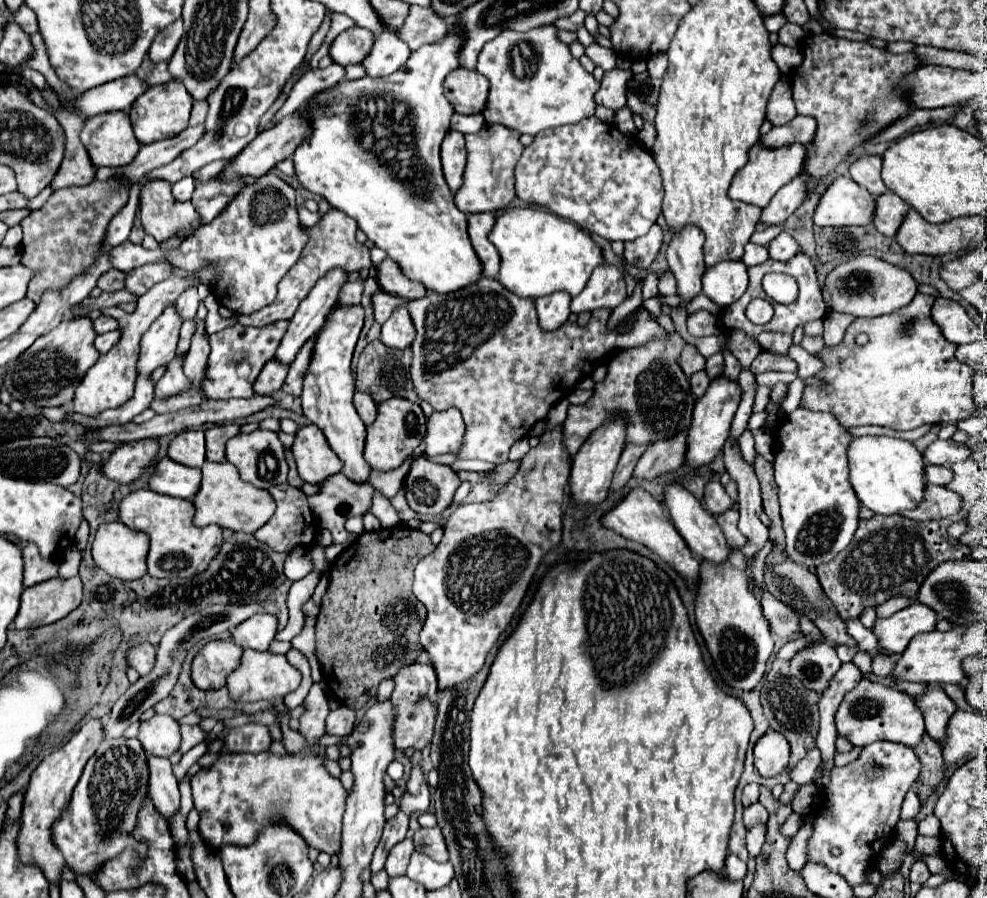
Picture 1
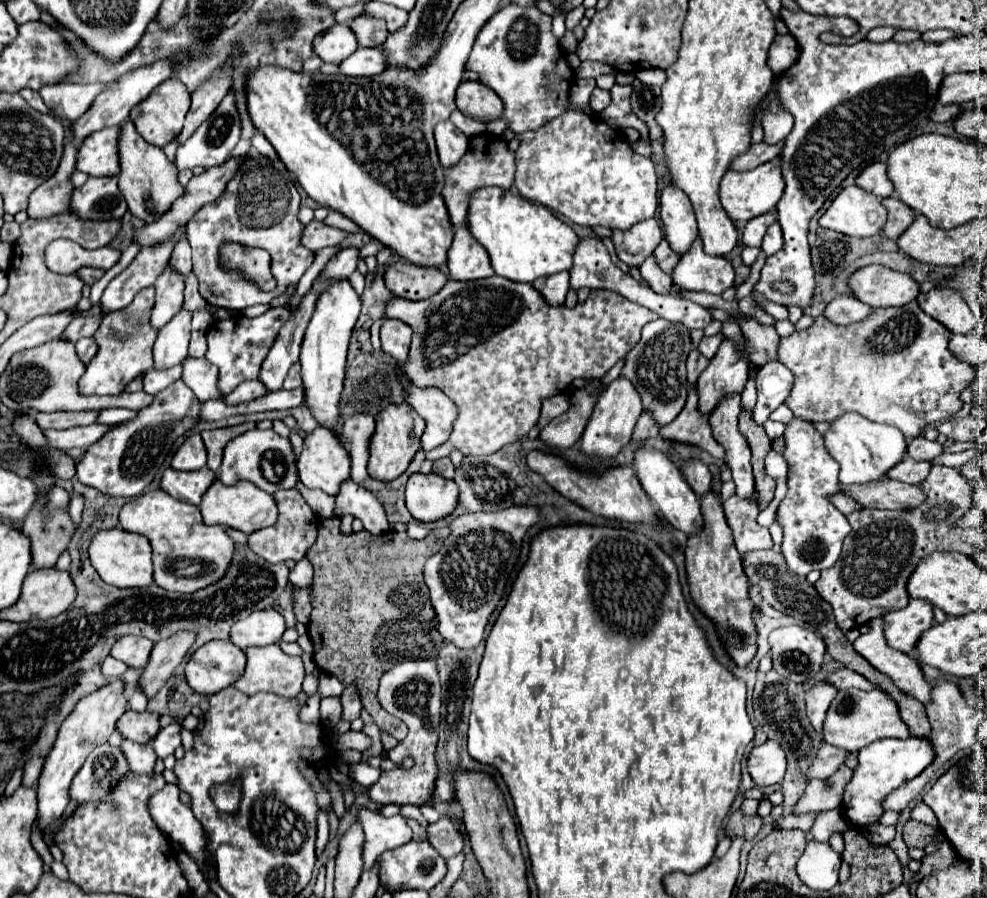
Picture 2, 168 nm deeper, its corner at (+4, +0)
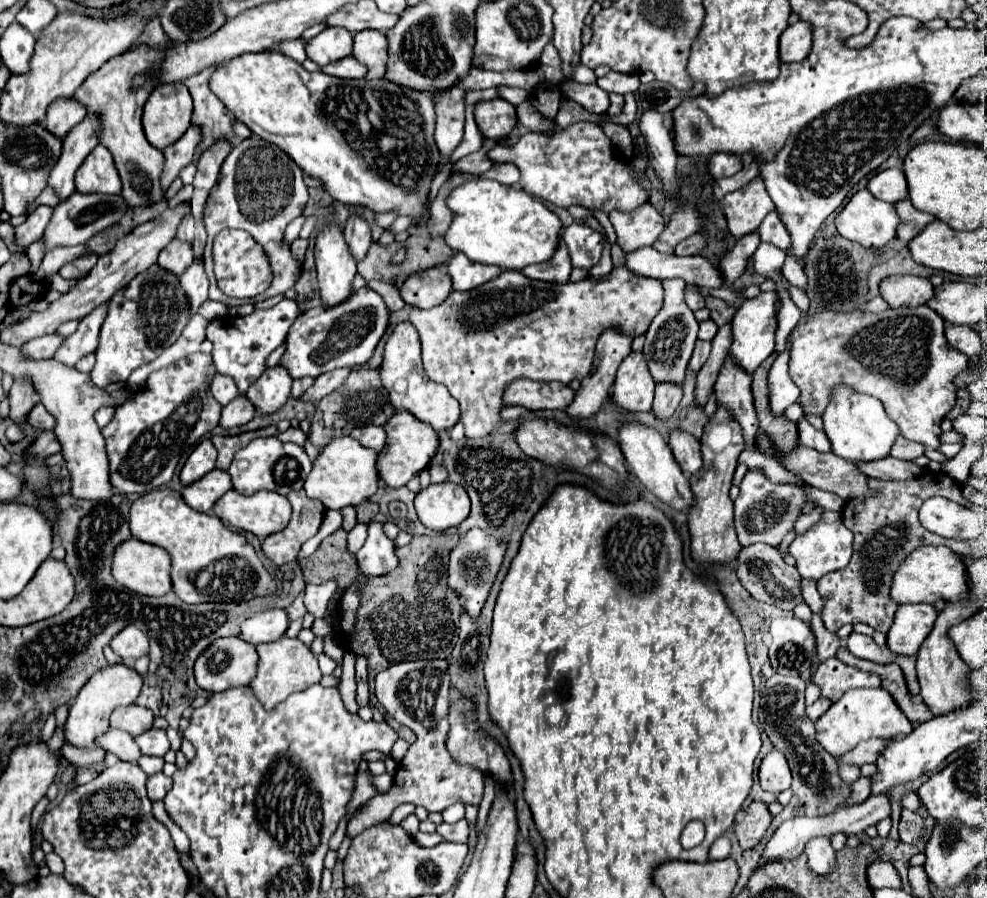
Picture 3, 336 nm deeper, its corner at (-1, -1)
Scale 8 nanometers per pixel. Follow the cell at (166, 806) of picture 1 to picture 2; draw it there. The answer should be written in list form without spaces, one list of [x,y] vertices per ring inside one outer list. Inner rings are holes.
[[[123,738],[121,752],[125,752],[125,758],[129,760],[129,768],[133,772],[153,774],[153,764],[155,764],[157,756],[149,744],[133,744],[131,740]]]

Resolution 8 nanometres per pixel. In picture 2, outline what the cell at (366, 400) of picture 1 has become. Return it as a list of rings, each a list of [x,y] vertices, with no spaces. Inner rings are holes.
[[[353,414],[343,422],[341,436],[347,440],[347,448],[351,454],[351,478],[361,484],[367,474],[369,460],[369,440],[375,432],[375,418],[369,414]]]

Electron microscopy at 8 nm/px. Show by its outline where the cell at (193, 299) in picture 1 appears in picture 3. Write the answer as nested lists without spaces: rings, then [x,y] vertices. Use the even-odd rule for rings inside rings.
[[[188,215],[188,217],[184,217],[184,221],[180,223],[180,227],[178,227],[178,235],[176,235],[180,241],[184,241],[184,243],[194,243],[194,217],[192,215]]]

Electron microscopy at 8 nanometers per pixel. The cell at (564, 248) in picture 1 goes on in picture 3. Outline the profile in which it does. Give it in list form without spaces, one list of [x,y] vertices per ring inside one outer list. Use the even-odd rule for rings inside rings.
[[[492,179],[468,181],[450,193],[446,203],[454,213],[454,221],[444,235],[446,243],[476,263],[496,265],[502,271],[522,271],[528,265],[550,261],[560,245],[562,221],[542,201],[510,185]]]

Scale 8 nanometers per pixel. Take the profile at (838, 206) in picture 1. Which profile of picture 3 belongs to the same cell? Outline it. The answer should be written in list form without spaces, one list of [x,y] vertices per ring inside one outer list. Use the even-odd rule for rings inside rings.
[[[860,189],[838,213],[834,225],[850,241],[858,241],[864,247],[884,247],[896,235],[898,221],[892,203],[876,199],[868,189]]]

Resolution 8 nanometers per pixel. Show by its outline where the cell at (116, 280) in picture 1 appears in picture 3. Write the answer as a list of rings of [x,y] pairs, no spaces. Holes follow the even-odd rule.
[[[82,257],[78,261],[72,261],[70,265],[64,265],[60,269],[60,275],[64,279],[82,279],[86,277],[86,273],[90,273],[90,269],[96,265],[96,257]]]

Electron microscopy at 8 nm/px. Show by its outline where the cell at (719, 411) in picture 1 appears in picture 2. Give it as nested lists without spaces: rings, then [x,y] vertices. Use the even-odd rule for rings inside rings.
[[[743,336],[741,344],[723,338],[717,354],[697,380],[699,410],[709,414],[725,394],[743,392],[749,374],[749,344]]]

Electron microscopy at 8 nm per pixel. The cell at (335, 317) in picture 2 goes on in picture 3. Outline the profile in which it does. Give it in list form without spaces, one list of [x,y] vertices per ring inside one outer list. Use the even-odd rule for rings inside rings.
[[[326,225],[316,235],[316,267],[318,267],[318,285],[320,285],[320,301],[324,307],[336,307],[350,299],[354,293],[352,279],[356,275],[356,261],[350,257],[350,249],[342,237],[342,231],[336,225]]]

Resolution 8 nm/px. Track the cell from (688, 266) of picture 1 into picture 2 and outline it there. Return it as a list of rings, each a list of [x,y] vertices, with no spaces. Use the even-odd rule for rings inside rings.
[[[671,180],[665,182],[661,190],[661,220],[665,224],[665,238],[671,248],[679,254],[685,254],[693,240],[697,238],[697,220],[693,214],[691,200],[681,188],[677,188]]]

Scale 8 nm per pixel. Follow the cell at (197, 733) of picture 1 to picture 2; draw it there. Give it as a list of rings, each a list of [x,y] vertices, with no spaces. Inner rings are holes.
[[[169,724],[165,728],[161,728],[161,732],[157,732],[157,736],[153,736],[153,740],[149,742],[153,746],[153,750],[157,752],[159,758],[165,758],[169,754],[175,752],[175,748],[181,744],[179,738],[179,724]]]

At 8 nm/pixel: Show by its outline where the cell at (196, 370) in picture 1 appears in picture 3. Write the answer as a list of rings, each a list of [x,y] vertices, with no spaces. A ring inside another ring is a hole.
[[[216,373],[212,383],[210,383],[210,391],[214,395],[214,399],[222,405],[222,403],[230,403],[236,395],[238,395],[238,389],[234,385],[234,381],[228,377],[228,375],[222,375],[222,373]]]

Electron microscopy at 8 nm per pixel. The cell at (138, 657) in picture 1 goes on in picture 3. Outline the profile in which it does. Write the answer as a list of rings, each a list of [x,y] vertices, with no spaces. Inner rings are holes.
[[[128,625],[122,633],[118,633],[110,647],[122,659],[140,659],[150,653],[148,637],[140,629],[134,629],[134,625]]]

